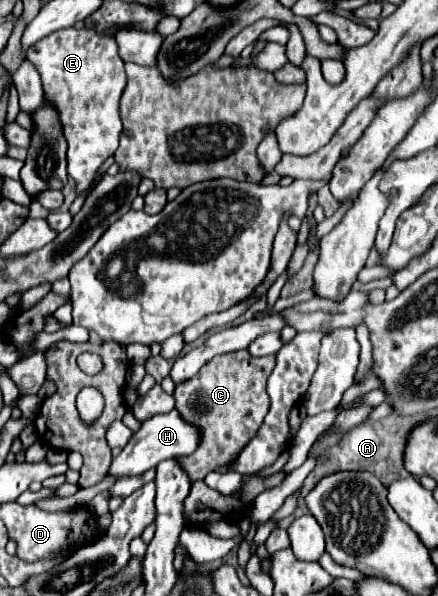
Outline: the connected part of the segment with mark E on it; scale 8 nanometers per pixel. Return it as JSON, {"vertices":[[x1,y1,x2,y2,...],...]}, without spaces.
{"vertices":[[65,27,59,31,49,33,45,39,37,41,25,51,25,59,35,65,35,69,41,75,43,93,47,103,57,111,63,135,67,139,67,169,69,175,77,181,77,193,85,191,97,169,105,163,107,157,111,157,119,147,119,135,121,135,121,115,119,115,119,99,127,83,123,61,117,53,117,43,113,35,97,33,89,27]]}

